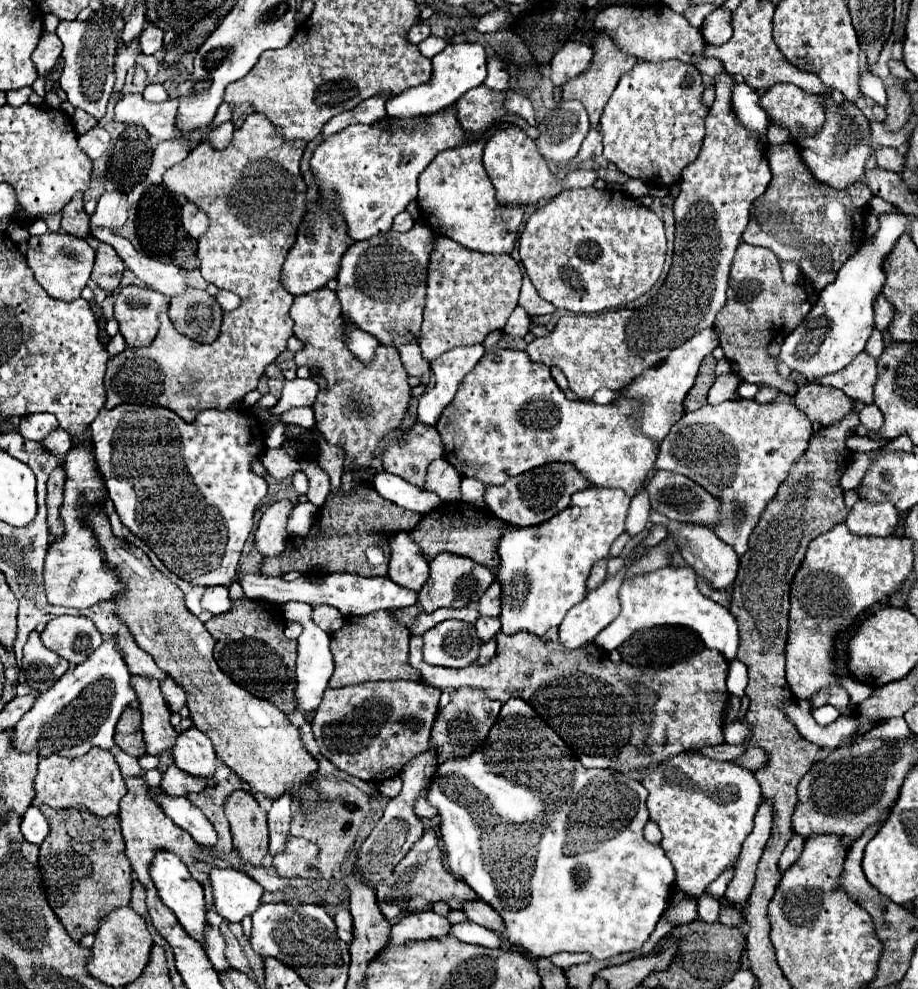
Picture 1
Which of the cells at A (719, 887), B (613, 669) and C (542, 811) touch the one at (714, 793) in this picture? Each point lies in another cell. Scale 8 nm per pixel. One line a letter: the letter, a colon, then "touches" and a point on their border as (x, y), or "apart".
A: touches (717, 877)
B: touches (670, 756)
C: touches (671, 864)

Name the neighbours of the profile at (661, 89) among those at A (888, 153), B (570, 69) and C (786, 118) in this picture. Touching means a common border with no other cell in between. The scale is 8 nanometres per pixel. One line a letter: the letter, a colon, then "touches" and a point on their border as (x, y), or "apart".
A: apart
B: apart
C: apart

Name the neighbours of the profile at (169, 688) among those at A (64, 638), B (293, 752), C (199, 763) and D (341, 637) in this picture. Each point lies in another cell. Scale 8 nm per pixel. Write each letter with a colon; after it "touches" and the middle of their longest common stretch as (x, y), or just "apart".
A: apart
B: touches (179, 686)
C: apart
D: apart

